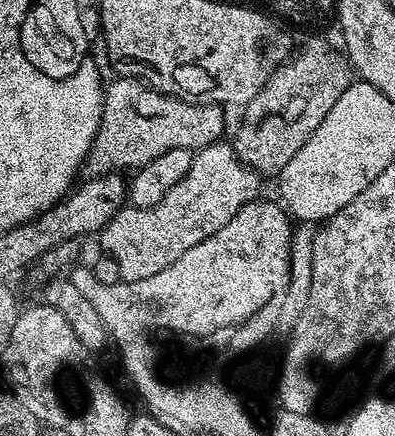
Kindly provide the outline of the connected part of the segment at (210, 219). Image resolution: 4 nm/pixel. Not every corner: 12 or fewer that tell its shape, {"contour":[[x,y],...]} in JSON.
{"contour":[[216,142],[152,208],[125,206],[101,244],[140,281],[217,234],[260,173]]}

